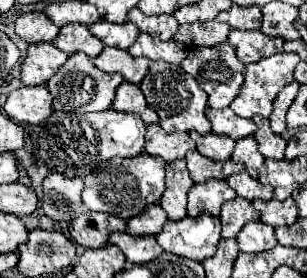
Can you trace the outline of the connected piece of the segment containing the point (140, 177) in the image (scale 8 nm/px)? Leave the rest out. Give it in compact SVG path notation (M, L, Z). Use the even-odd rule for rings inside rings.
M140 153L130 159L114 157L106 163L100 163L90 175L84 177L82 201L90 211L102 211L118 215L122 219L132 219L140 215L148 205L158 203L164 193L164 159Z

